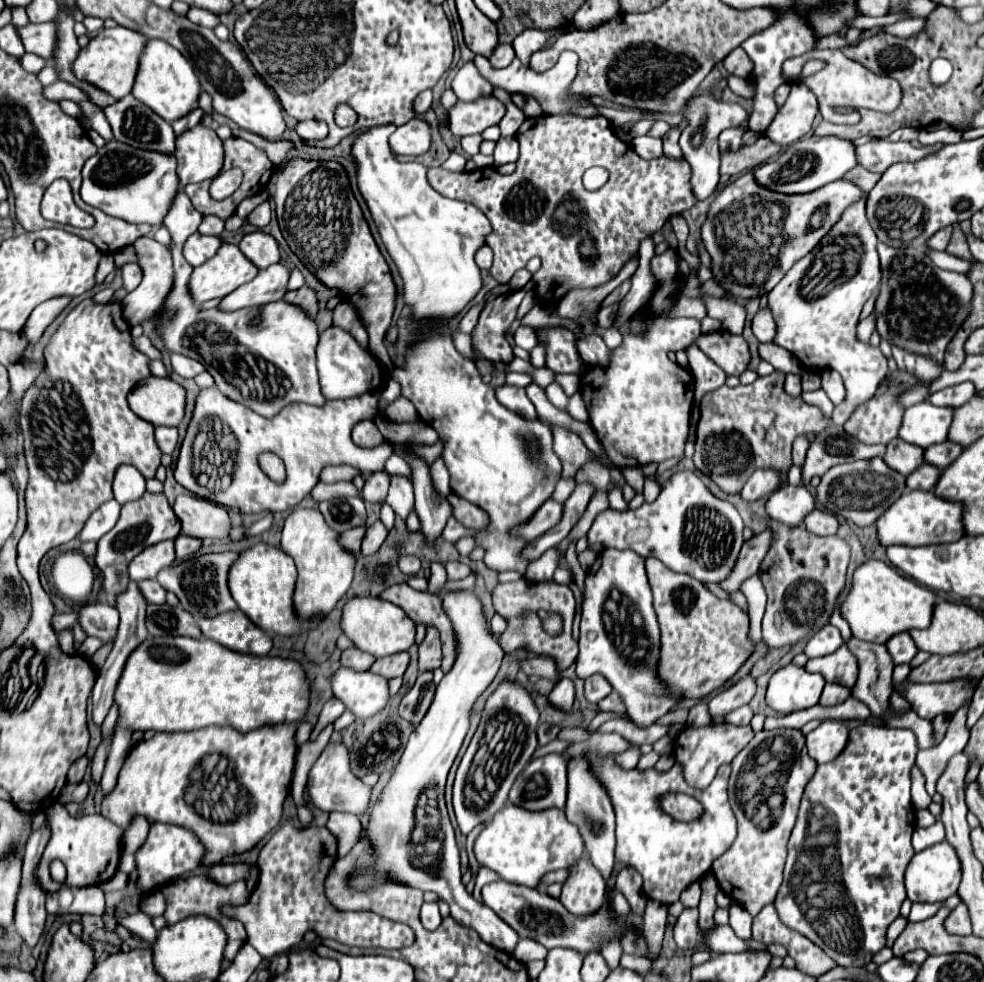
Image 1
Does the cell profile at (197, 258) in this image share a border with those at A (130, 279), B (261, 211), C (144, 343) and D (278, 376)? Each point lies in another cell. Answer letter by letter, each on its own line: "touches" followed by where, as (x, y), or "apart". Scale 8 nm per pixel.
A: apart
B: apart
C: apart
D: touches (182, 249)

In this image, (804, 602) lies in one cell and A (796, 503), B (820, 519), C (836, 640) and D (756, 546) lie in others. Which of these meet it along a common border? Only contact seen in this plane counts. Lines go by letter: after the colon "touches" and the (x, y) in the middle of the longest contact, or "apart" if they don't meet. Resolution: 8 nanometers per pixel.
A: touches (785, 523)
B: touches (816, 533)
C: touches (819, 629)
D: touches (768, 549)

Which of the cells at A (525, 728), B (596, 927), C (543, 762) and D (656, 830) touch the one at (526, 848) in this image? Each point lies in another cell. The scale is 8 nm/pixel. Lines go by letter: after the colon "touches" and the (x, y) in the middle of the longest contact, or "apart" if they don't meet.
A: touches (496, 813)
B: touches (518, 884)
C: touches (534, 810)
D: apart

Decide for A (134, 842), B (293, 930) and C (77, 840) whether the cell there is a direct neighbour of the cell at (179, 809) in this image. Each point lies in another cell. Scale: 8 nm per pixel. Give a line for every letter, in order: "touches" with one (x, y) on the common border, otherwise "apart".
A: touches (136, 817)
B: touches (277, 826)
C: touches (111, 821)

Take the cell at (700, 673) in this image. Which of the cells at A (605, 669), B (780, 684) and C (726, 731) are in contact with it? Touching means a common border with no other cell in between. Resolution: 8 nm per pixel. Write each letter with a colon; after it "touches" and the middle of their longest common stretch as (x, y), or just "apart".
A: touches (660, 635)
B: apart
C: apart

